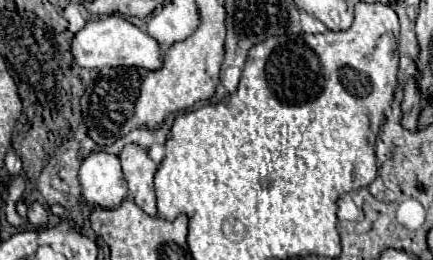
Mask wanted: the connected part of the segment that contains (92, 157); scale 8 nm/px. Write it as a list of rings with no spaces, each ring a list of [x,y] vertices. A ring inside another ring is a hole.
[[[104,149],[92,151],[80,165],[82,197],[90,207],[112,209],[128,197],[120,159]]]

